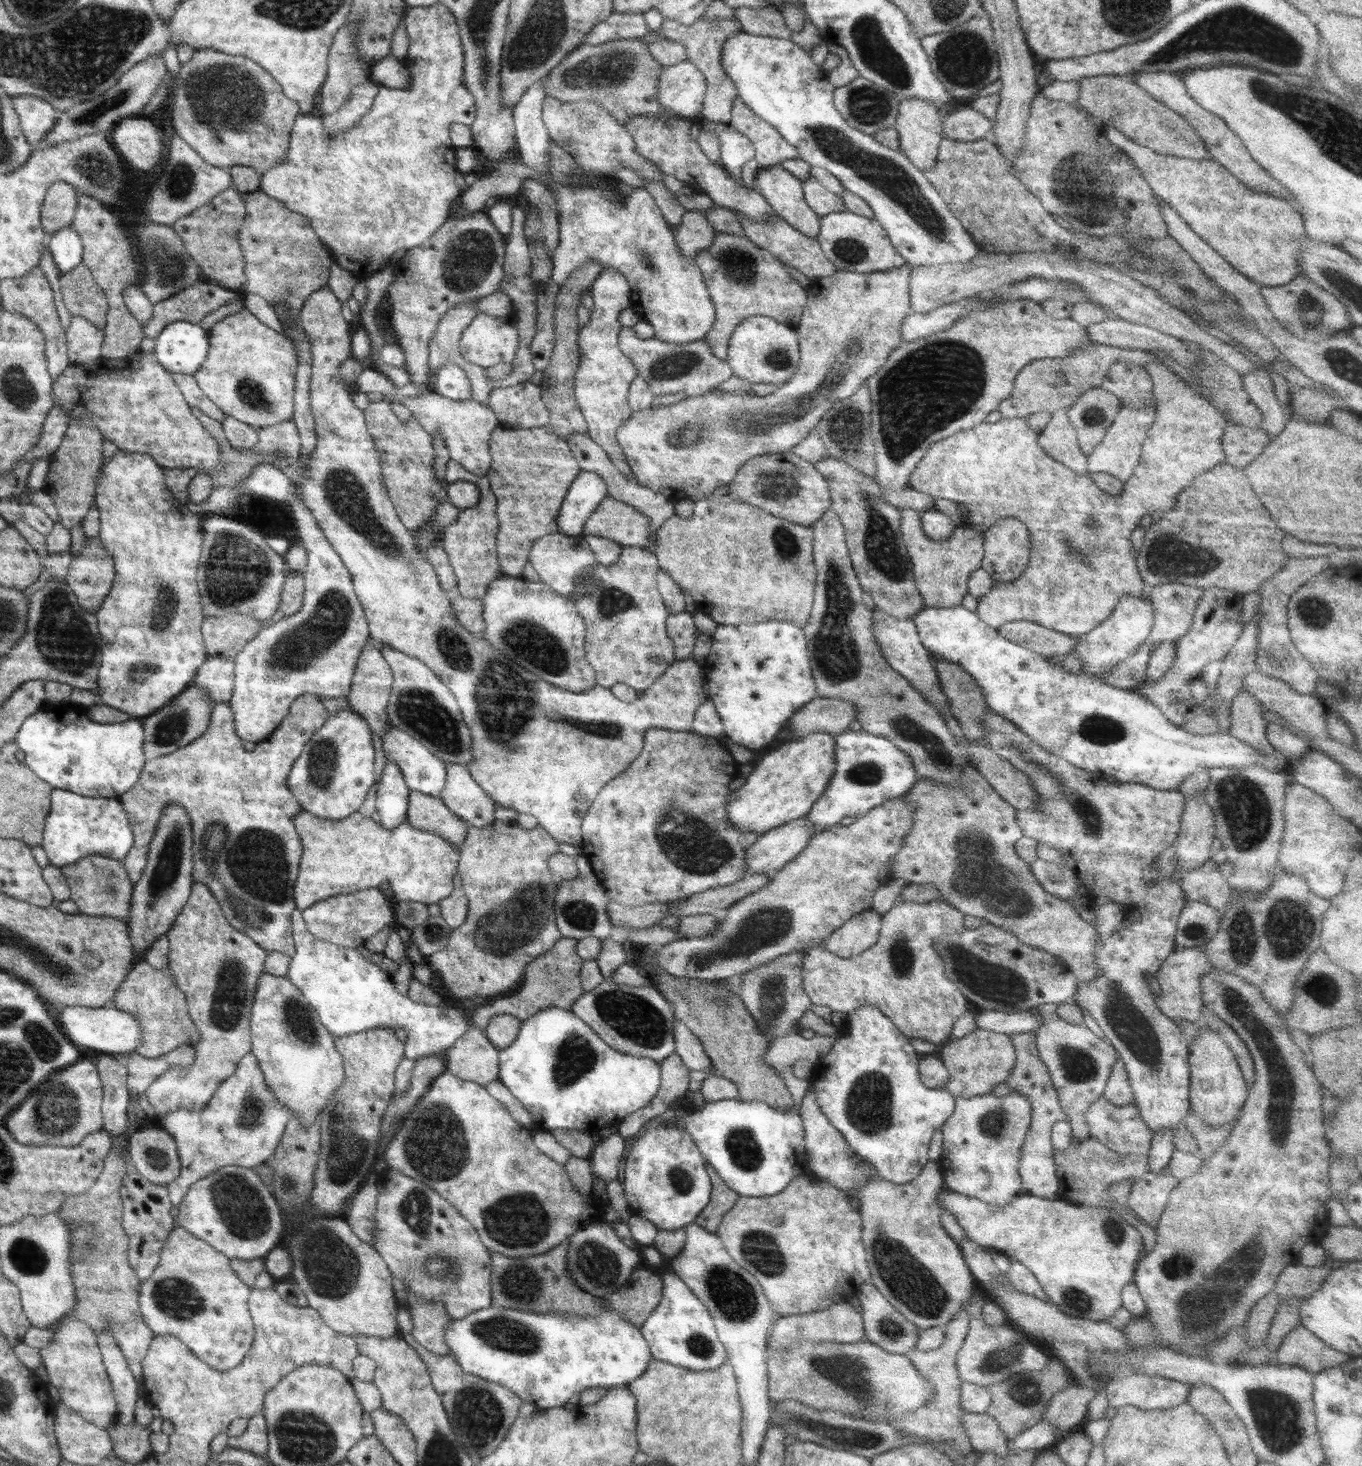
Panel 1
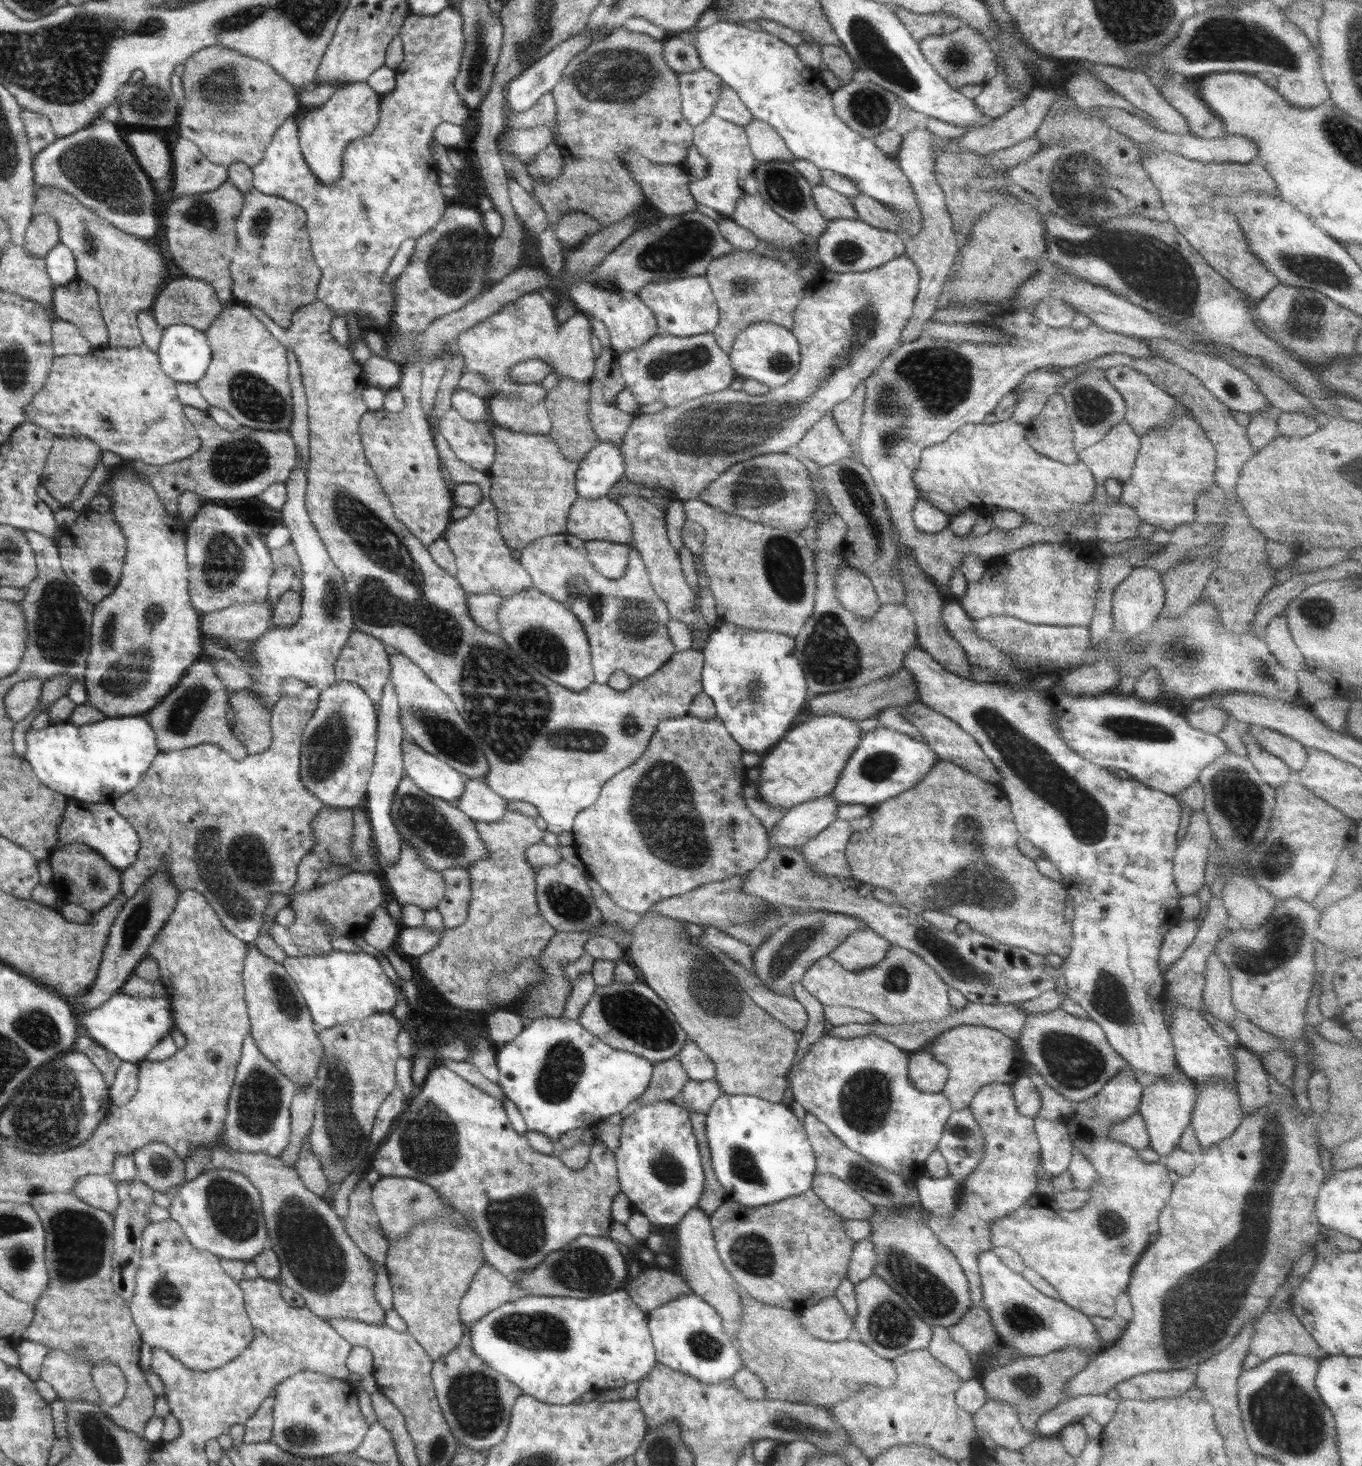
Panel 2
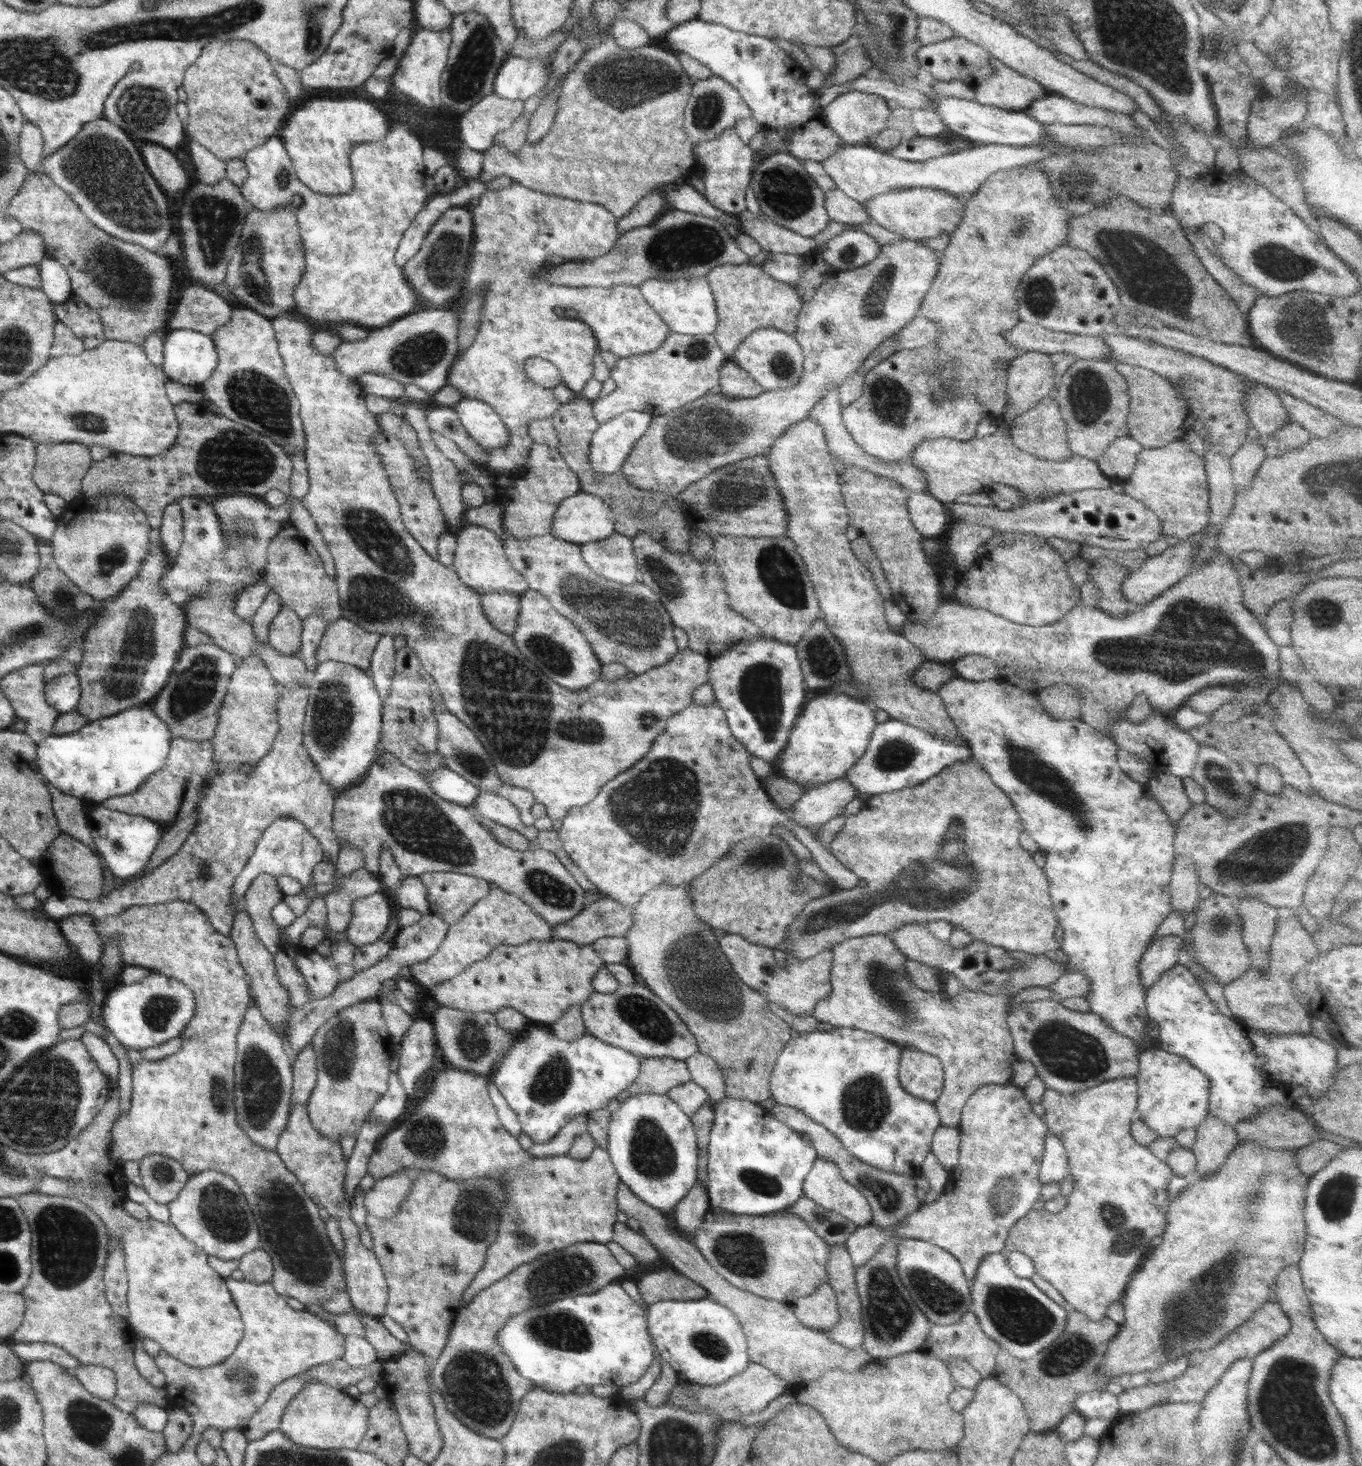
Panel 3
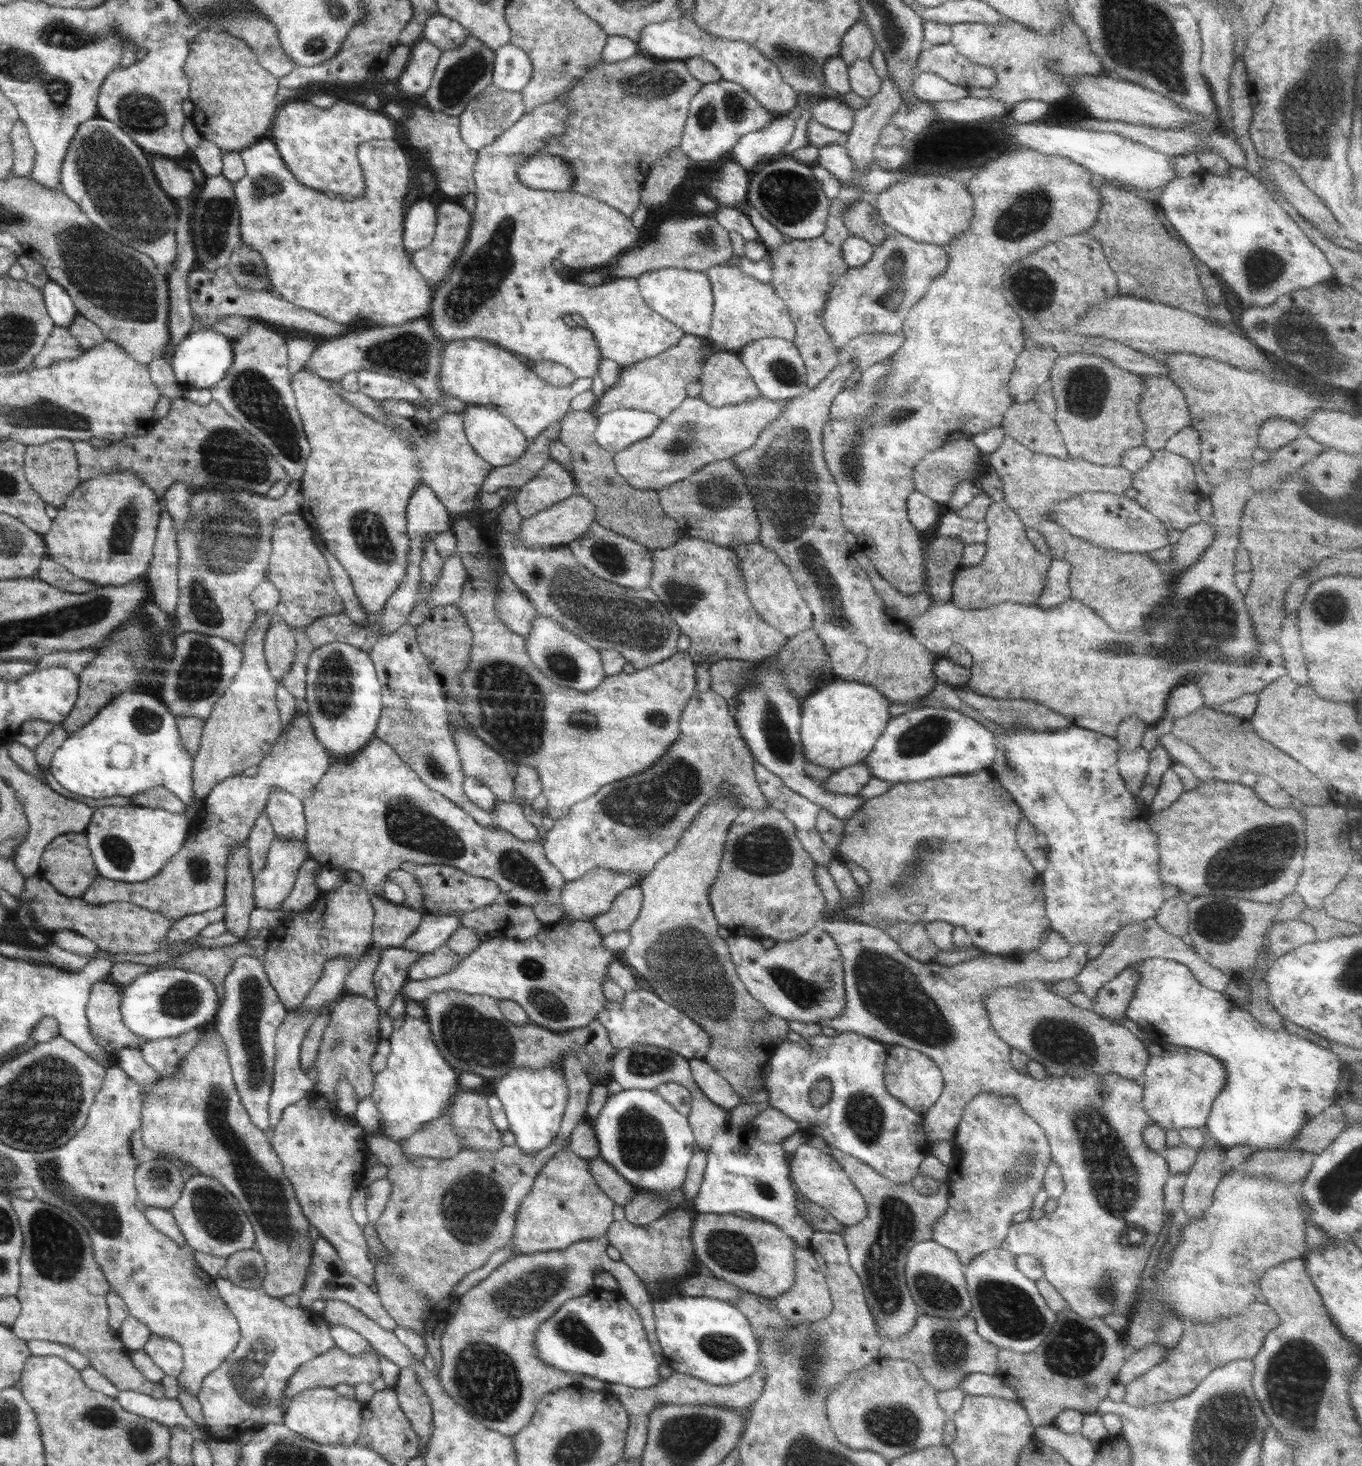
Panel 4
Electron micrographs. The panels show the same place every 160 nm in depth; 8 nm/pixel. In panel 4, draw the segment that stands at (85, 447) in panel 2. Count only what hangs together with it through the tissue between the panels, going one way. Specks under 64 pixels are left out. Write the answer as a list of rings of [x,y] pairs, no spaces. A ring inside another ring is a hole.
[[[58,438],[44,444],[26,445],[24,462],[26,480],[40,498],[54,508],[62,507],[70,493],[81,483],[78,459],[71,440]]]

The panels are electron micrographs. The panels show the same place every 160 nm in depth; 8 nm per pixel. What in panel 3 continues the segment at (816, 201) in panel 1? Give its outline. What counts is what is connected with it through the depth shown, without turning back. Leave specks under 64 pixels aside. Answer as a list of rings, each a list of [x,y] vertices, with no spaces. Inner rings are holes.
[[[840,189],[825,192],[825,208],[833,222],[859,228],[860,224],[872,221],[863,203],[846,196]]]

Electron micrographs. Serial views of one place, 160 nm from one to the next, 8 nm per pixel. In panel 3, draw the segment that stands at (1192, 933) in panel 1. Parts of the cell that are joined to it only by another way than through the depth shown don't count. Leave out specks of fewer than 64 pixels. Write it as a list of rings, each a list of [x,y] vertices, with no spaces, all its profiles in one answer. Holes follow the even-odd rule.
[[[1176,935],[1157,937],[1149,944],[1138,963],[1144,989],[1150,988],[1167,970],[1179,964],[1179,950],[1184,939]]]

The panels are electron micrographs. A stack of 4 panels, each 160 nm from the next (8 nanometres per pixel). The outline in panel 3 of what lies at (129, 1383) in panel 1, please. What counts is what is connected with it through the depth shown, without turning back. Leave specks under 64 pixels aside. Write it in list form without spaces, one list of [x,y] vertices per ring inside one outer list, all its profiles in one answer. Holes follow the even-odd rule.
[[[80,1363],[71,1371],[90,1394],[102,1400],[111,1401],[114,1398],[116,1377],[109,1368]]]

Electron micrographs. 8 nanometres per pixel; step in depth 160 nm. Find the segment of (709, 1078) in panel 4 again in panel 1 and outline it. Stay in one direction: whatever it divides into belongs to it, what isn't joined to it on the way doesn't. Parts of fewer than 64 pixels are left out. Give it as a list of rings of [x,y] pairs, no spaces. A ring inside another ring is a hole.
[[[678,1019],[673,1024],[673,1034],[676,1044],[675,1054],[684,1062],[689,1072],[706,1072],[713,1068],[708,1054],[692,1031]]]

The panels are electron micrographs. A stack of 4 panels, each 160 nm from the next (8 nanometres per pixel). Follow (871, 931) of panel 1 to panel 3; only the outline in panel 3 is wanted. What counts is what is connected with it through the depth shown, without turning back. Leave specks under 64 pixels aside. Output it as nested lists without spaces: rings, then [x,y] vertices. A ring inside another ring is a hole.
[[[868,934],[856,938],[847,938],[832,946],[833,961],[831,966],[832,992],[817,1002],[811,1014],[817,1021],[828,1022],[834,1027],[865,1030],[890,1043],[906,1045],[908,1048],[938,1057],[943,1067],[944,1086],[940,1097],[934,1102],[934,1108],[940,1117],[941,1125],[957,1127],[961,1115],[974,1091],[982,1085],[1010,1084],[1012,1065],[1016,1056],[1010,1027],[1007,1024],[1007,1006],[1013,994],[1031,987],[1048,987],[1051,982],[1068,972],[1064,964],[1055,964],[1047,954],[1036,955],[1034,959],[1019,962],[1012,971],[1009,984],[1005,984],[996,994],[985,994],[985,990],[963,988],[960,993],[951,997],[944,990],[927,992],[920,986],[911,983],[905,971],[905,954],[891,941],[890,935]]]

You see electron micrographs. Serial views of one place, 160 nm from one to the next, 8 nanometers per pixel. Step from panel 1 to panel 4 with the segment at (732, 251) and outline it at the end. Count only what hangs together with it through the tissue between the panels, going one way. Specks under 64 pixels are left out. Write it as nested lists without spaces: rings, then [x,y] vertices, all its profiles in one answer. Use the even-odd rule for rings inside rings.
[[[714,265],[705,270],[711,282],[713,290],[713,315],[710,330],[706,336],[707,340],[714,343],[716,351],[727,351],[737,354],[750,341],[760,338],[778,337],[786,340],[794,340],[796,325],[792,322],[790,311],[784,301],[774,292],[770,283],[763,283],[747,274],[738,267],[730,265]]]

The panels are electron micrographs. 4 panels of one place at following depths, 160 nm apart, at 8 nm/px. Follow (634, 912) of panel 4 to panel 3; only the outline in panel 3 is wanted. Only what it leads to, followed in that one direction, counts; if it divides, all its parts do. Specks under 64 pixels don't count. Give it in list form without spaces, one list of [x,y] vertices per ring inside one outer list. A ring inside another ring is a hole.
[[[604,896],[588,904],[574,918],[552,926],[551,938],[572,941],[582,946],[605,936],[625,937],[634,922],[633,908]]]

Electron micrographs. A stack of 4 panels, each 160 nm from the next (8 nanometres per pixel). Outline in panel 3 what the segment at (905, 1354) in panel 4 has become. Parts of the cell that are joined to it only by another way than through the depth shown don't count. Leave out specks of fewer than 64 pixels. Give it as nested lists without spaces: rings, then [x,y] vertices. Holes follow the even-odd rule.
[[[968,1312],[958,1322],[948,1326],[931,1323],[928,1338],[925,1338],[925,1343],[919,1350],[924,1354],[935,1356],[948,1368],[956,1359],[962,1359],[970,1363],[980,1373],[980,1376],[986,1379],[993,1376],[997,1367],[997,1354],[1002,1351],[1002,1348],[986,1336],[980,1328],[978,1318],[972,1312]]]

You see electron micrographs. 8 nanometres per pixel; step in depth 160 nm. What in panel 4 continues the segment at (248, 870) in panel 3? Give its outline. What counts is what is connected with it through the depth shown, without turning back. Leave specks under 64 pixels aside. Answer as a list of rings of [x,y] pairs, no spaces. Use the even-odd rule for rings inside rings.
[[[273,788],[265,813],[272,823],[274,836],[306,839],[303,802],[281,788]],[[226,903],[218,906],[217,909],[209,910],[199,915],[186,915],[175,921],[167,934],[167,943],[169,946],[176,946],[188,938],[198,936],[202,928],[208,923],[222,921],[226,912]]]

